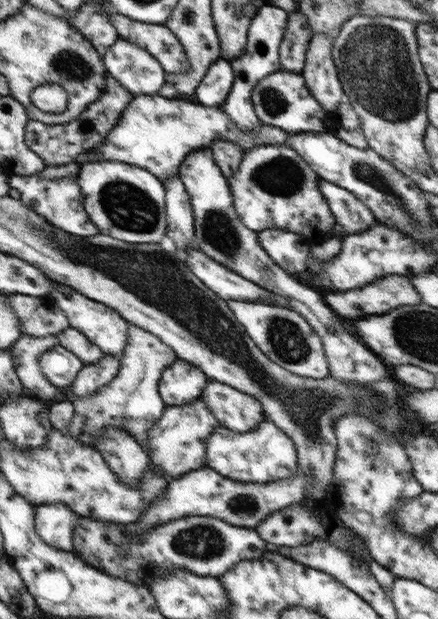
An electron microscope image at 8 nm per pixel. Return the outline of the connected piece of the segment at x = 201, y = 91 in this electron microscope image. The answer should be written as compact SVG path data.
M218 59L218 62L213 62L196 88L194 96L197 104L204 107L222 106L232 88L233 80L234 73L229 61Z

